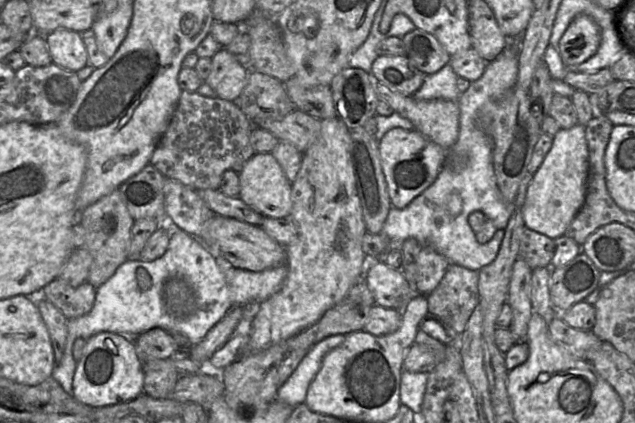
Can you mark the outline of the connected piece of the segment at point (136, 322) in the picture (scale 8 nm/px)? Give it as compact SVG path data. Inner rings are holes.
M173 227L173 229L174 234L162 257L153 261L127 260L107 282L96 289L96 300L92 310L84 316L68 319L68 336L64 355L61 361L56 364L51 376L67 393L73 394L73 379L78 365L78 362L73 358L73 345L78 338L88 340L101 332L136 337L153 328L161 328L169 333L179 332L185 335L193 345L197 345L231 308L249 302L263 302L282 287L287 275L286 264L260 272L239 269L223 256L214 257L202 246L198 239L184 230L178 227ZM138 269L146 270L152 277L152 286L148 291L141 291L139 288L137 282Z

